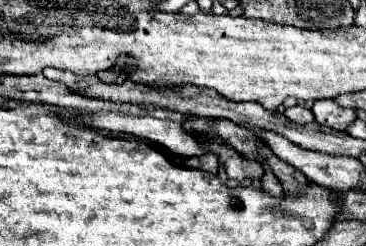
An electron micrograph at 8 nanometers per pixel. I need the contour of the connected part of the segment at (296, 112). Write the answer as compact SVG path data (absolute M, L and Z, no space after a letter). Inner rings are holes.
M300 105L286 109L286 111L284 111L284 115L286 115L290 121L300 123L300 125L304 125L304 123L311 123L315 120L312 111L310 109L306 109L306 107L300 107Z

